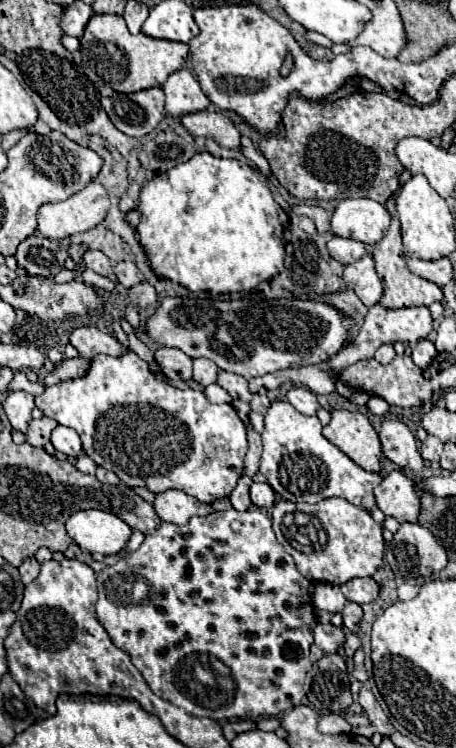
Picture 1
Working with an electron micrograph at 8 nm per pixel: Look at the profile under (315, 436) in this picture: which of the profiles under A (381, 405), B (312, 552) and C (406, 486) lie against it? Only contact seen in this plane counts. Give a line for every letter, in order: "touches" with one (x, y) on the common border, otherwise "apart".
A: apart
B: touches (327, 498)
C: touches (374, 495)

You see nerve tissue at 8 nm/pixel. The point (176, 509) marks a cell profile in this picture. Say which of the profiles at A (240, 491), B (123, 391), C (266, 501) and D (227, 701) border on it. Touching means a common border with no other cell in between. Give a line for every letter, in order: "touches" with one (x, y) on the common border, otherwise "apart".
A: apart
B: touches (187, 495)
C: apart
D: touches (188, 519)

